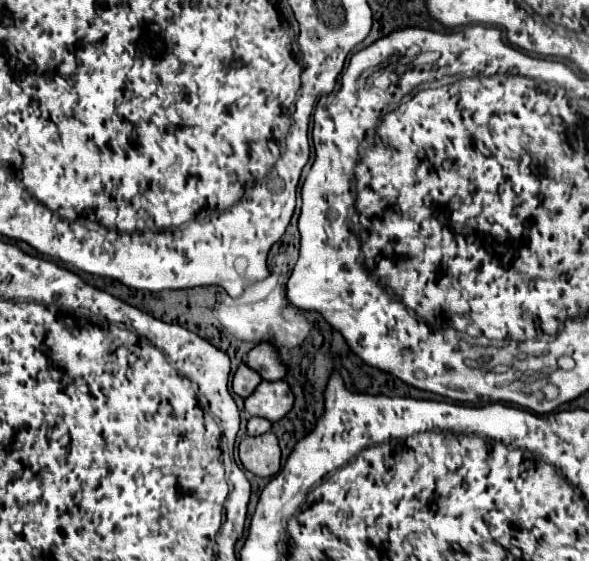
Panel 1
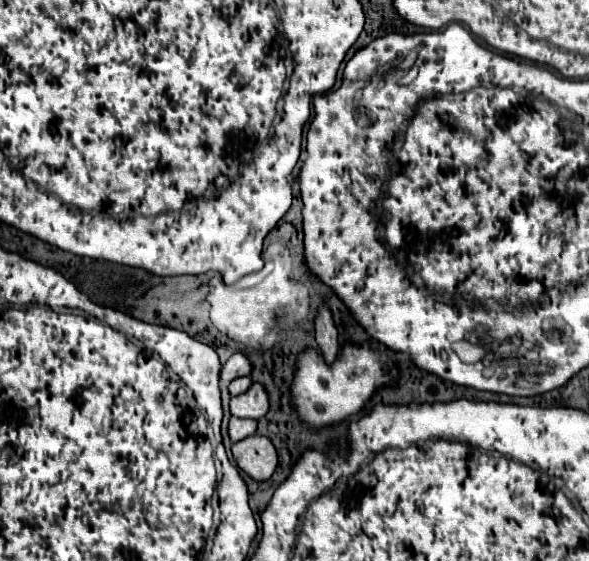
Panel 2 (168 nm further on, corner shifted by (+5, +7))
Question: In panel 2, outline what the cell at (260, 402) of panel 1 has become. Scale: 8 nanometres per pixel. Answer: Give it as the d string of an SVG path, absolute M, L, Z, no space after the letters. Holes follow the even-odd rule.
M253 384L245 394L231 398L229 410L231 410L231 416L259 420L269 410L269 398L261 384Z

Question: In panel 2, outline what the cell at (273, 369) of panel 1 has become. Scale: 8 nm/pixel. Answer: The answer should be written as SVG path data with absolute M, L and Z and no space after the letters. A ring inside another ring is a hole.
M233 354L225 366L221 368L221 376L219 376L219 382L221 384L229 384L231 380L239 378L239 376L249 376L251 372L251 362L247 356L243 354Z

